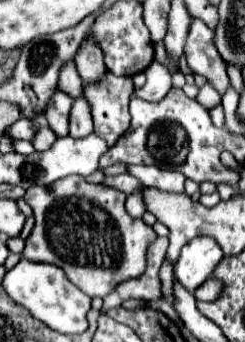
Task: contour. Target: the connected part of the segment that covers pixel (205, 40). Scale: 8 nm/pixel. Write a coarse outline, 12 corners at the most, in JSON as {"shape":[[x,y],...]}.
{"shape":[[193,19],[183,53],[191,71],[225,95],[227,67],[213,31]]}

